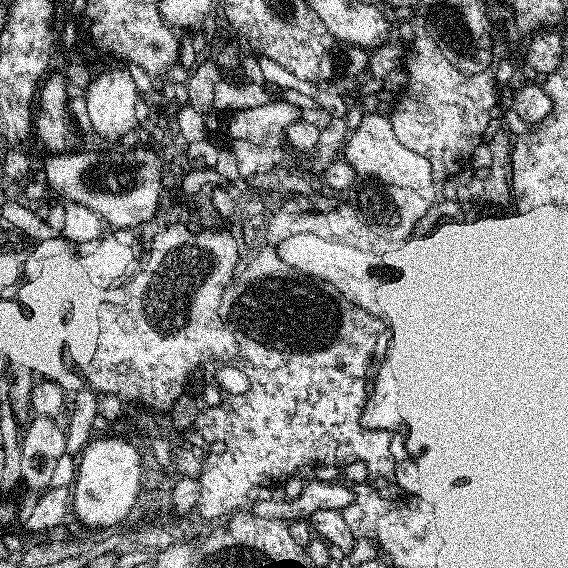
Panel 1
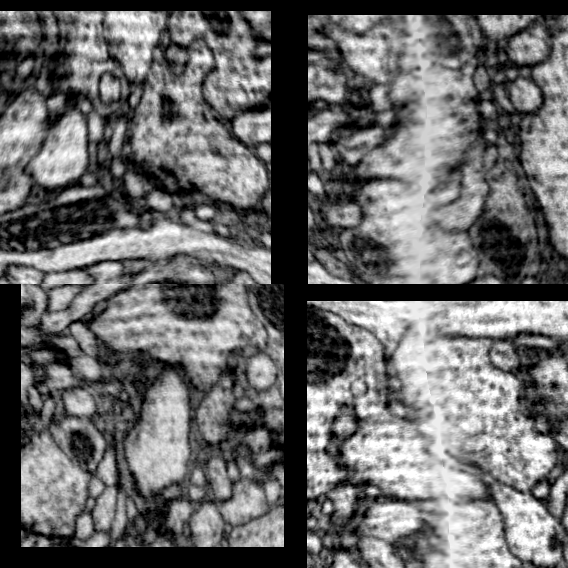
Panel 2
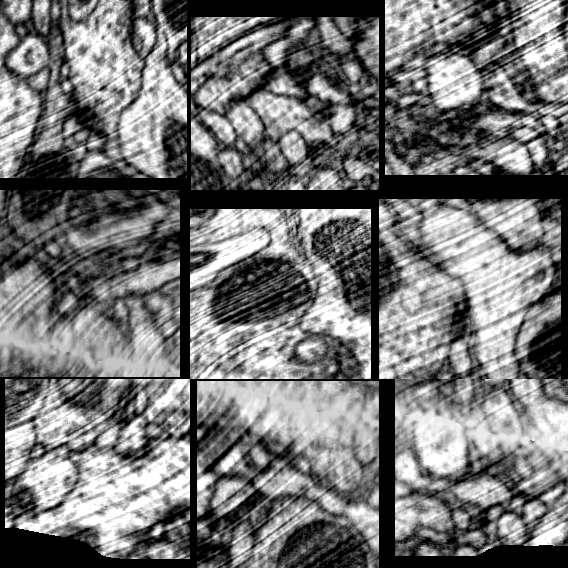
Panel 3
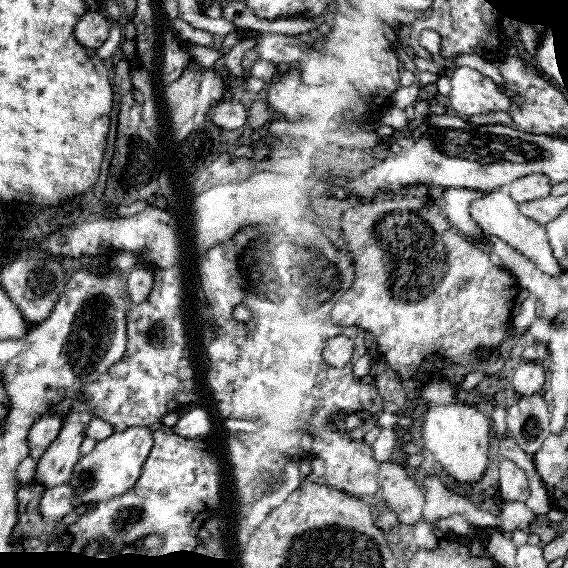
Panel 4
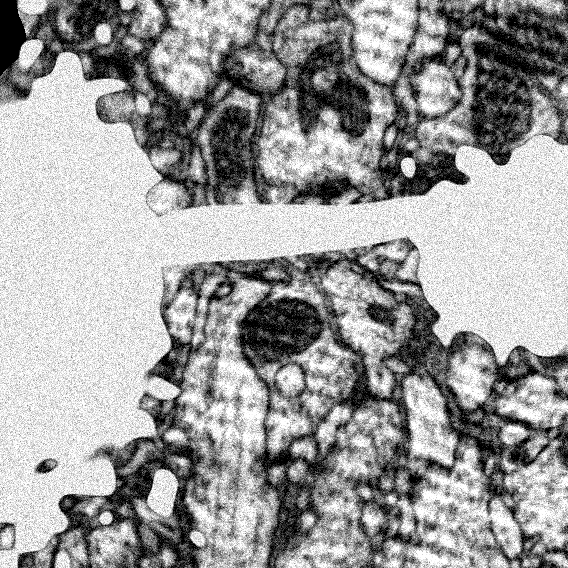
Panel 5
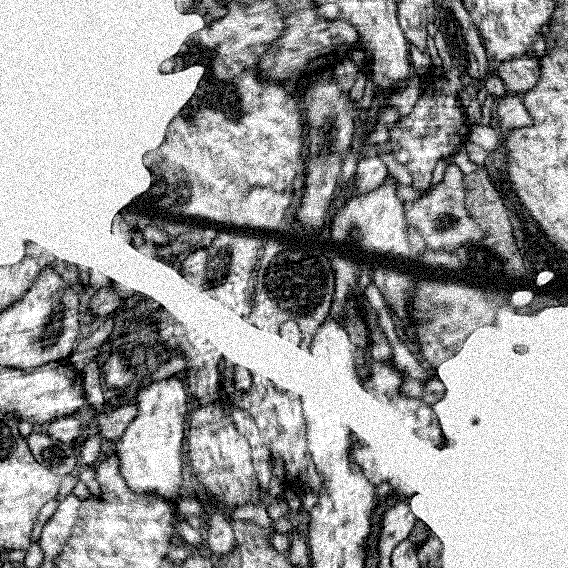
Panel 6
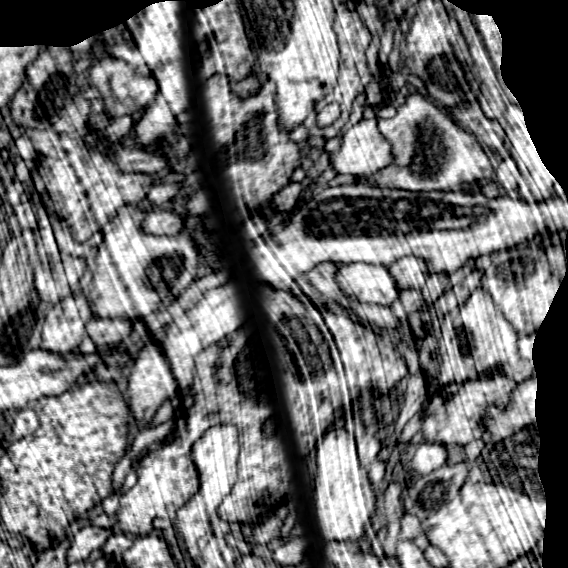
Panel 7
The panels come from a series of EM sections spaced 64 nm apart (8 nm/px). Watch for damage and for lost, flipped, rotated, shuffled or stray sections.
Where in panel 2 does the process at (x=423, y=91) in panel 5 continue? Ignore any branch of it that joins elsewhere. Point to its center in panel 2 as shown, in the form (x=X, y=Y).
(x=62, y=157)

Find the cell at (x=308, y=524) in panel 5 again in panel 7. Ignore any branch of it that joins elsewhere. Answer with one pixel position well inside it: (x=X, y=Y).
(x=289, y=555)

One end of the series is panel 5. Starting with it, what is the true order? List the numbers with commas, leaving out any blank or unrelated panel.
5, 6, 7, 2, 4, 1, 3

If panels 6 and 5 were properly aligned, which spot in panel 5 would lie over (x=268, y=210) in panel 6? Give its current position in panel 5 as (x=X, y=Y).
(x=279, y=195)

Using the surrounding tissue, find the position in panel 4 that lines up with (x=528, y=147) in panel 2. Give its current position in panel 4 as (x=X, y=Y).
(x=101, y=86)

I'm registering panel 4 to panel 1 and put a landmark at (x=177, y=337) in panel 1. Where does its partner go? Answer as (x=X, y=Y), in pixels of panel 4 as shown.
(x=397, y=307)

